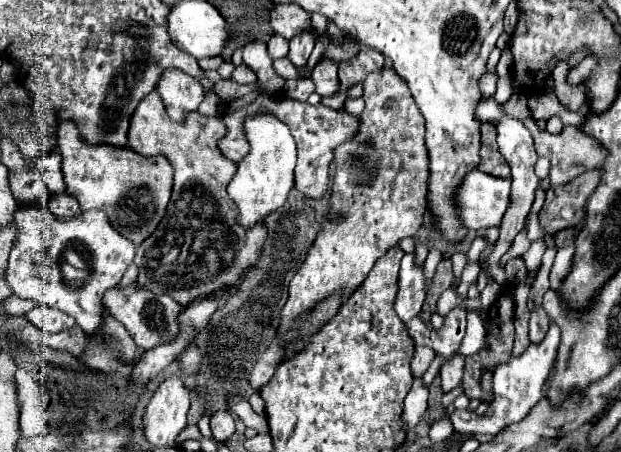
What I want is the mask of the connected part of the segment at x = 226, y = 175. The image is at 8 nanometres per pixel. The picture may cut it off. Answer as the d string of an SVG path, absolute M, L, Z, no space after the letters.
M156 91L138 105L130 119L128 147L144 157L164 155L174 167L174 191L166 215L158 229L136 247L136 285L146 291L166 293L182 307L194 299L238 287L258 263L268 235L264 223L256 223L250 229L238 223L236 207L226 193L234 165L218 149L218 141L224 135L226 125L220 117L194 113L186 117L186 123L170 123Z

